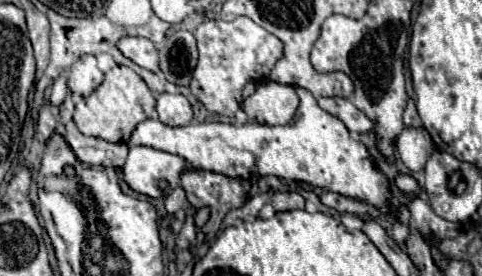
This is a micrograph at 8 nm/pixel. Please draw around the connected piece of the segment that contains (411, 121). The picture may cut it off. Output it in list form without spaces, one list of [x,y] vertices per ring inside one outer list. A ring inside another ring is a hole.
[[[408,99],[408,107],[404,111],[404,125],[406,127],[422,127],[422,119],[416,111],[416,105],[414,105],[414,99]]]

